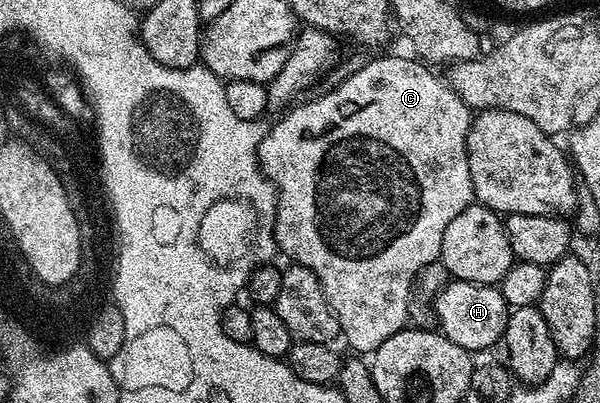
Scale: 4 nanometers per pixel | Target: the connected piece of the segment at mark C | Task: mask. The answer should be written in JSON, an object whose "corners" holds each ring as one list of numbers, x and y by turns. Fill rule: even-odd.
{"corners":[[385,55,382,59,373,59,370,63,363,64,354,75,347,76,334,91,329,91,302,107,294,106,286,110,280,116,282,119,266,130,257,150,257,162,261,164,261,170,277,186,277,216,273,230,277,246,293,258,290,260,294,264,311,269,311,273,315,273,327,297,329,308,339,321,343,339,346,339,357,353,377,351,379,345,387,341,387,337,406,326,410,318,409,301,413,279,429,263,440,260,443,233,447,233,447,225,451,225,451,221,455,221,455,217,459,217,459,213,463,213,463,209,467,209,475,199,471,169,467,161,471,109,449,88,448,82,442,76,440,79,439,76,432,75,429,72,432,70,424,62,413,59,404,59,401,55]]}

